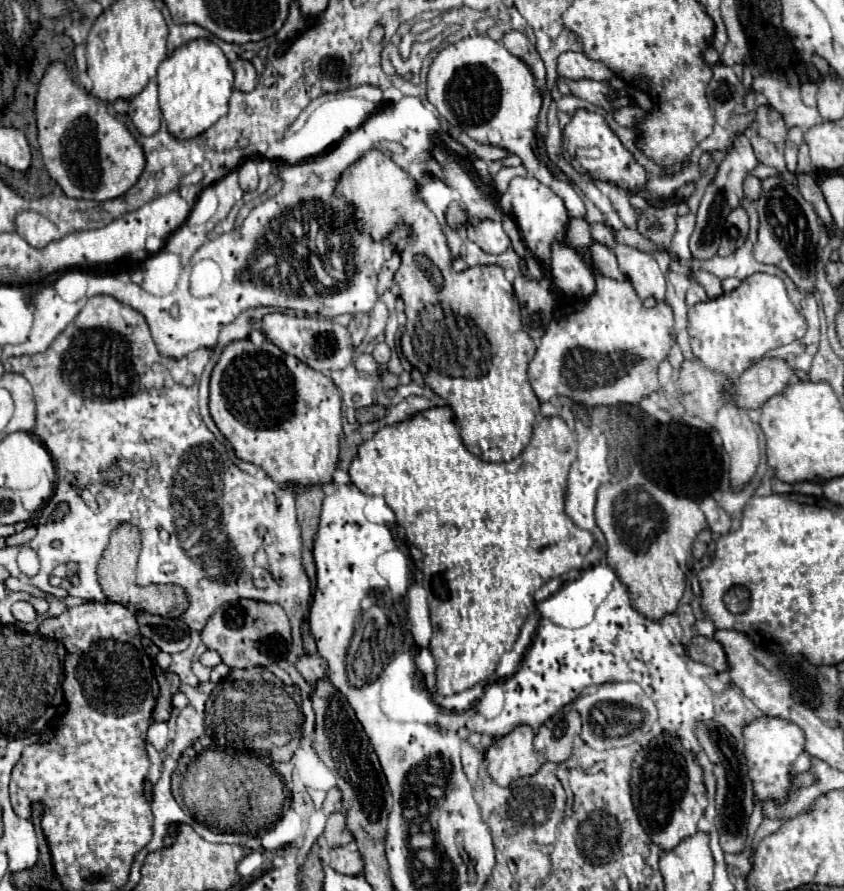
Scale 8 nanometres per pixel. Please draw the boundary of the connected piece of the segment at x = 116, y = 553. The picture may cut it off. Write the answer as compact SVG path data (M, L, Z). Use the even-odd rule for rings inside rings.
M134 524L118 526L112 532L110 544L98 562L98 580L100 580L102 592L106 594L106 598L112 602L118 602L130 610L136 610L136 612L146 610L150 614L158 614L164 618L178 618L180 614L184 614L190 604L184 588L174 586L174 584L151 584L144 587L136 584L138 556L140 556L140 530Z

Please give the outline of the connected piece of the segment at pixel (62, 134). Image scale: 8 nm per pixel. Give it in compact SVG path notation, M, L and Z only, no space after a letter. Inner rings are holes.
M50 64L46 70L38 96L36 96L36 122L38 122L38 142L44 156L44 166L48 174L60 184L66 196L84 198L84 200L112 200L128 192L140 178L144 170L144 152L128 132L124 122L120 122L108 108L108 104L94 100L84 88L80 88L72 76L66 72L64 64Z

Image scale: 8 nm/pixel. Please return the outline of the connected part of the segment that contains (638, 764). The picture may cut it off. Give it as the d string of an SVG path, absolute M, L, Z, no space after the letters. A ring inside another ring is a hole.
M662 734L644 752L666 754L638 754L632 770L632 802L638 812L640 824L650 840L662 850L672 850L680 840L696 834L696 824L706 810L706 792L702 784L702 768L692 752L688 752L678 738Z

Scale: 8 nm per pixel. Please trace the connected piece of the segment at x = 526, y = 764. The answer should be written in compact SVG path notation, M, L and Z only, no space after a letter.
M518 726L510 734L496 738L486 750L486 770L490 778L506 788L522 776L532 776L542 766L542 758L534 752L534 730Z

